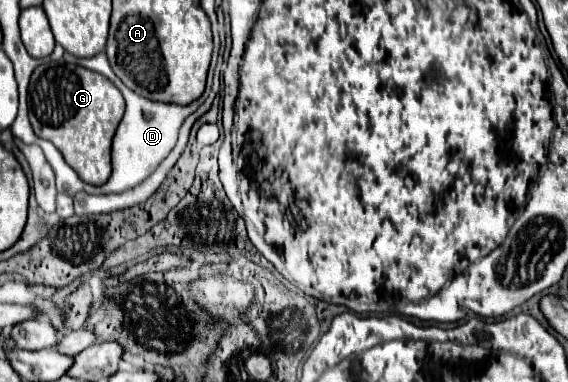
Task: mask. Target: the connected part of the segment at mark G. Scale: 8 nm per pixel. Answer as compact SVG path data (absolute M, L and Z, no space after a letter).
M66 62L40 64L28 84L28 112L36 136L50 140L86 184L104 184L112 172L110 144L124 114L120 90L102 74Z

